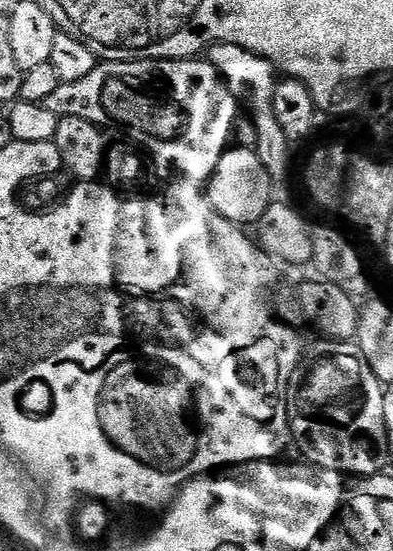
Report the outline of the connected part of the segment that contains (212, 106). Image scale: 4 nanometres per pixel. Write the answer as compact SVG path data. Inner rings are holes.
M185 59L183 61L108 61L97 64L86 79L74 83L61 83L58 91L42 103L58 118L86 119L101 127L117 125L132 141L149 149L158 160L172 169L177 169L185 181L207 183L218 167L224 150L229 148L238 120L238 102L228 90L226 83L211 61L207 59Z

